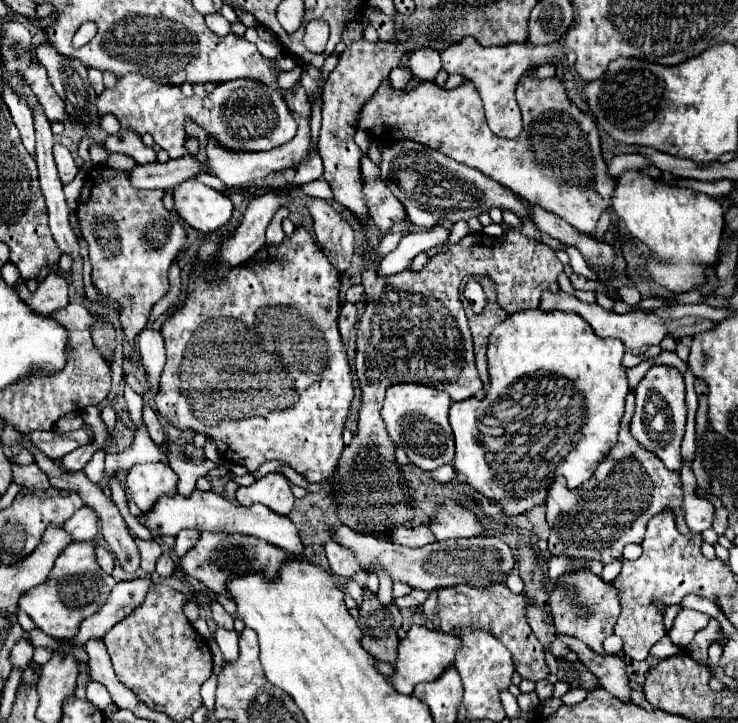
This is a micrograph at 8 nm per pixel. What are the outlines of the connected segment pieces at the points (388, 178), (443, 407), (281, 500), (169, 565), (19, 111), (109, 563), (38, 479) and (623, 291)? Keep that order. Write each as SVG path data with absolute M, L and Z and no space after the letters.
M398 140L386 144L382 148L382 160L378 168L382 172L384 184L404 204L408 220L424 228L434 226L442 218L448 218L452 222L468 220L472 216L488 212L492 206L500 210L512 210L520 218L528 216L528 210L512 190L504 188L482 172L476 172L476 168L458 164L456 160L450 160L448 156L442 156L440 152L412 140Z
M396 384L386 390L386 400L382 406L382 418L386 422L390 438L400 446L412 464L432 472L438 466L452 464L454 460L454 436L448 424L450 396L442 390L420 386L420 384Z
M276 472L256 480L250 486L238 488L236 500L242 506L264 504L266 508L270 508L272 512L282 514L282 516L286 516L294 506L294 494L290 490L288 478L282 474L276 474Z
M162 554L160 558L158 558L158 562L156 562L156 574L158 576L170 576L172 572L174 572L174 560L172 560L172 556L170 554Z
M4 82L2 86L2 98L12 114L12 120L14 124L18 126L20 130L20 136L22 136L22 142L26 146L26 150L34 156L34 124L32 124L32 110L28 108L26 100L22 100L12 88L8 82Z
M96 544L96 560L98 560L98 564L100 564L100 568L104 570L104 572L112 572L112 568L114 568L114 558L112 558L112 554L104 548L104 546L100 546L100 544Z
M28 464L28 466L12 466L12 482L14 484L22 484L26 488L38 488L44 490L50 486L48 476L36 466L36 464Z
M621 288L619 290L619 296L630 305L637 305L641 301L640 293L636 288Z

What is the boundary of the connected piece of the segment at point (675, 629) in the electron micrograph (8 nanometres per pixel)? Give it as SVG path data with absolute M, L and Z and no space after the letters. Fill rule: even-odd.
M680 610L678 616L674 618L672 628L668 630L668 638L676 646L686 648L692 642L692 638L696 636L696 632L708 626L708 620L710 620L708 614L700 614L696 610Z

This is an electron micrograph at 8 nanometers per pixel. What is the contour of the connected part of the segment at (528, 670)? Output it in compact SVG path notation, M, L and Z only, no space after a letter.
M458 584L452 588L440 590L438 596L438 618L440 618L440 630L452 632L454 628L468 626L468 628L482 628L494 634L512 654L512 662L516 666L516 672L522 678L528 678L532 682L548 678L550 670L544 660L544 646L536 640L532 628L526 622L524 616L526 598L522 594L512 594L506 584L494 584L492 588L474 588L468 584Z

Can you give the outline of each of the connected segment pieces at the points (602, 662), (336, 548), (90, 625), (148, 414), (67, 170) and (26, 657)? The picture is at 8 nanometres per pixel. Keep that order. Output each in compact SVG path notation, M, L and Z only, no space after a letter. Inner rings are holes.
M556 634L556 638L560 638L568 650L572 650L578 660L600 680L600 686L614 694L620 700L630 700L630 686L628 686L628 674L626 674L626 664L622 658L618 656L598 656L594 654L582 640L576 640L572 636L564 636L564 634Z
M330 540L330 542L324 546L324 552L326 552L326 558L328 558L328 564L330 564L332 574L336 574L336 576L352 578L354 572L362 570L360 564L356 562L354 554L352 554L348 548L336 544L334 540Z
M150 578L118 582L104 600L104 604L98 608L98 612L84 620L80 632L76 634L76 642L84 644L90 638L102 638L110 628L128 618L144 602L146 592L150 592L152 584L154 580Z
M146 406L142 418L144 418L144 424L146 424L148 432L150 432L150 438L152 438L158 446L164 446L164 444L168 442L168 434L164 432L164 428L162 428L162 424L160 424L156 412L154 412L150 406Z
M54 144L54 160L56 160L56 166L58 166L58 176L64 184L72 182L76 178L76 174L80 172L80 168L76 166L70 150L62 144Z
M20 640L14 648L12 648L12 664L18 666L18 668L26 668L30 662L32 662L32 644L26 642L26 640Z

